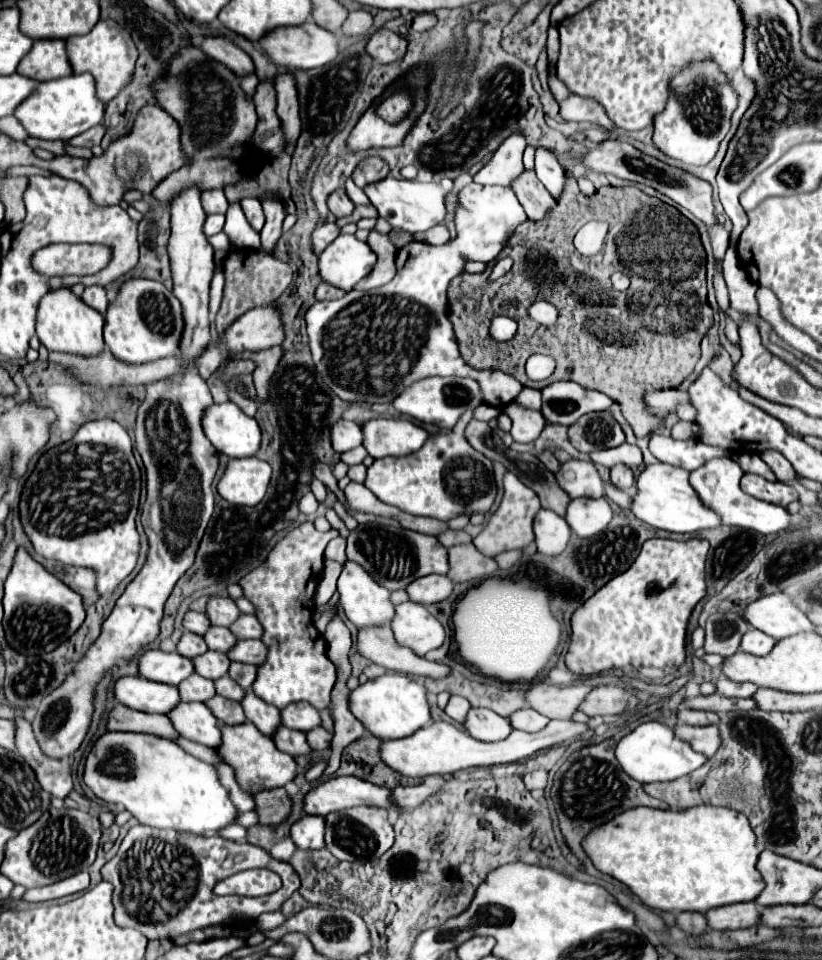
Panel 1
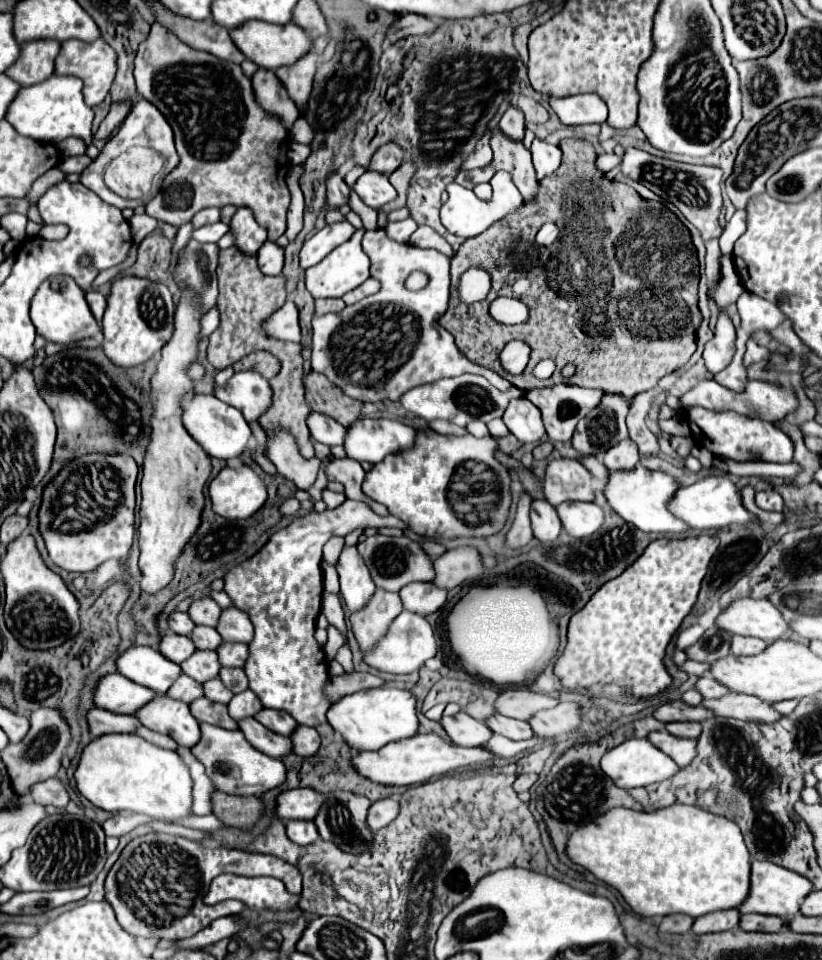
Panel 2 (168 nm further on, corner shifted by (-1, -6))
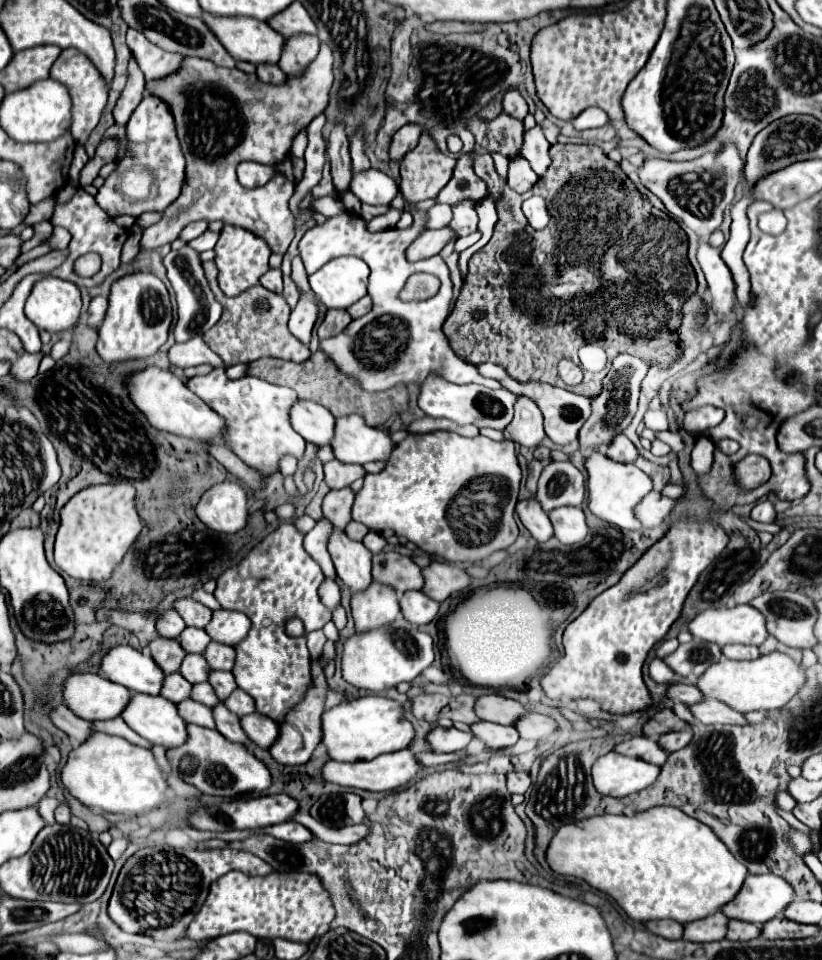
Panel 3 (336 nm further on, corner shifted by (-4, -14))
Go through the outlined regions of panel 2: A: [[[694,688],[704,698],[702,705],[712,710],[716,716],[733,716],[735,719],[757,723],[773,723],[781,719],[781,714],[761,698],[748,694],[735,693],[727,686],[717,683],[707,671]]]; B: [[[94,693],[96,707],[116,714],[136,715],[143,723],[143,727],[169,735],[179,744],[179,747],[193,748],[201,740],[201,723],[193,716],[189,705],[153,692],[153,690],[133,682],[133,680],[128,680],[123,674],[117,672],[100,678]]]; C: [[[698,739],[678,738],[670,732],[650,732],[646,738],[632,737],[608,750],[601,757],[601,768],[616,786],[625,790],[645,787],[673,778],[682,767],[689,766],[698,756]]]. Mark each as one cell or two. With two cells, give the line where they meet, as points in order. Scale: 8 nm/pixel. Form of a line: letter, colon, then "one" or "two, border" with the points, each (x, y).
A: two, border (732, 691), (719, 698), (704, 700)
B: two, border (160, 695), (149, 701), (136, 714)
C: two, border (646, 738), (664, 751), (681, 767)

